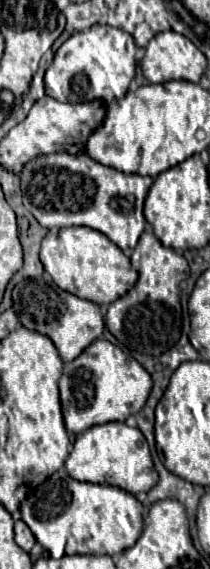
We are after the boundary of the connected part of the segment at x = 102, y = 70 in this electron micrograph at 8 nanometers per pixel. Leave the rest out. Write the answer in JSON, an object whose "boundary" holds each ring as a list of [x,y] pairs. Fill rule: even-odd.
{"boundary":[[[94,24],[88,30],[74,32],[56,52],[52,66],[46,70],[46,94],[58,102],[90,102],[122,98],[136,70],[136,44],[130,34],[114,26]]]}

